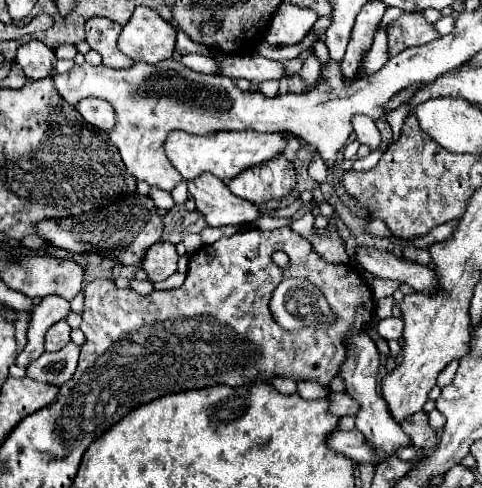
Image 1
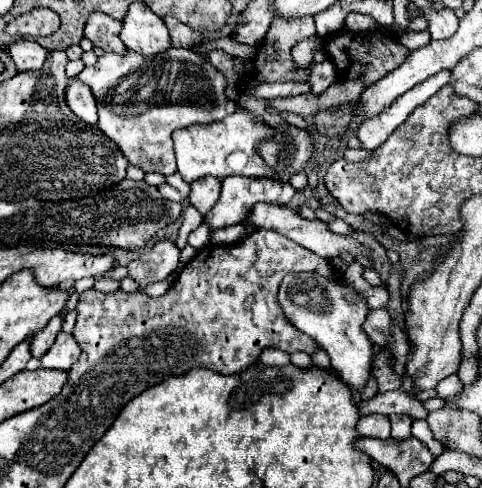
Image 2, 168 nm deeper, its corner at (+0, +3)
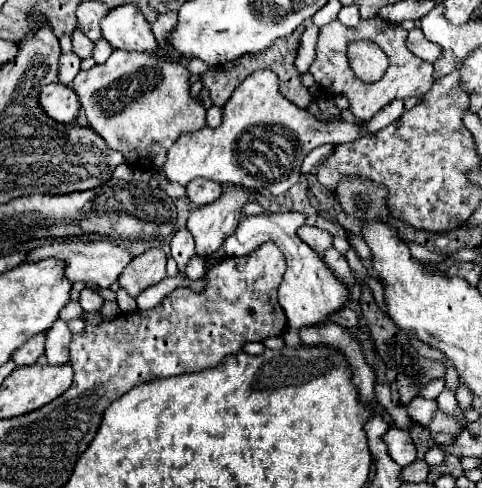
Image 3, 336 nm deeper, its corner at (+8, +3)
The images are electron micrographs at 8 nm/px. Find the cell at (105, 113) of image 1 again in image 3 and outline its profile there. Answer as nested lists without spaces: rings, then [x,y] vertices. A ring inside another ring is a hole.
[[[60,82],[42,86],[38,94],[38,104],[52,120],[62,122],[62,124],[72,122],[80,108],[76,92],[70,86],[64,86]]]

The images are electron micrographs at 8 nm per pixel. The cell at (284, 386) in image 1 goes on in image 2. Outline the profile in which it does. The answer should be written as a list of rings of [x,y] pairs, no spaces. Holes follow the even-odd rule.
[[[268,348],[262,352],[260,356],[260,362],[266,364],[266,366],[286,366],[290,362],[290,356],[282,350],[274,350],[274,348]]]

